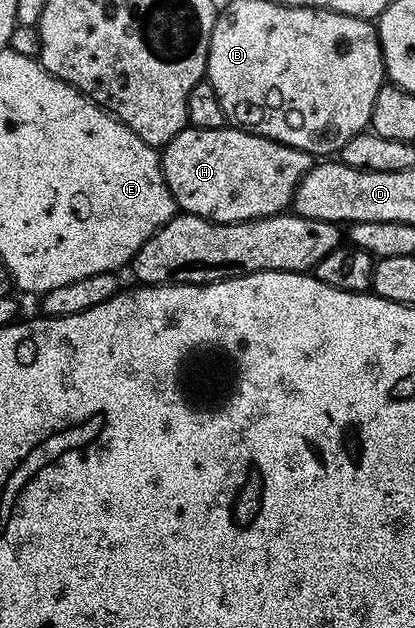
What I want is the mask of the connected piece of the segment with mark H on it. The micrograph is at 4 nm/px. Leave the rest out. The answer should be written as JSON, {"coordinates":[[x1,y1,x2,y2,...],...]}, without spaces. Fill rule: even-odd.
{"coordinates":[[185,128,163,147,160,154,164,179,177,207,183,213,193,214,211,222,249,222,255,218,268,218,271,214,285,213,292,206,292,197,296,195,298,184,313,164,313,155,306,153,305,150,239,128,219,130]]}

